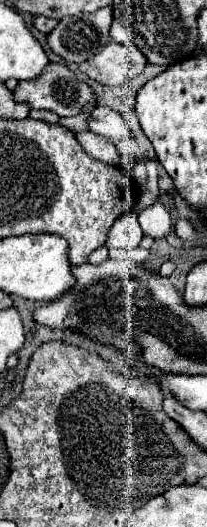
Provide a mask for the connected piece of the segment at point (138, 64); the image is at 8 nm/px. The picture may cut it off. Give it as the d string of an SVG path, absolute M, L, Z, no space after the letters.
M111 40L99 54L79 64L81 72L105 86L123 86L127 80L137 78L147 66L147 58L139 48Z

